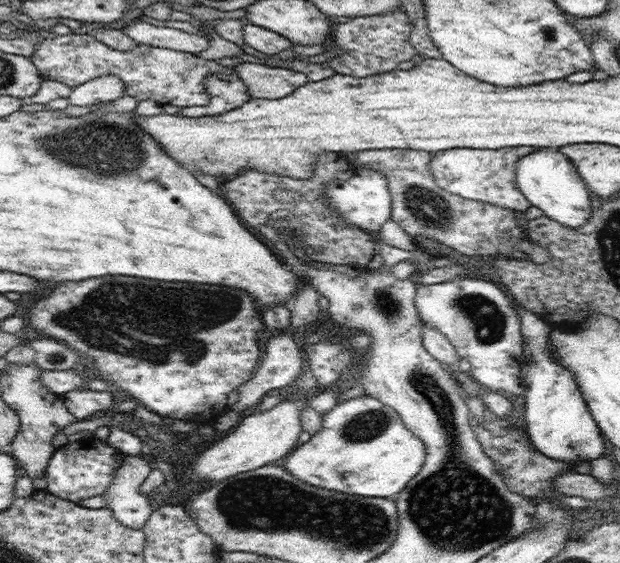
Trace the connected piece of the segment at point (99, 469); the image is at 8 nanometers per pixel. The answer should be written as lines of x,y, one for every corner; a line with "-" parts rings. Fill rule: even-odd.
90,436
57,448
46,469
47,488
59,499
80,504
83,499
102,495
115,481
124,454
106,441

